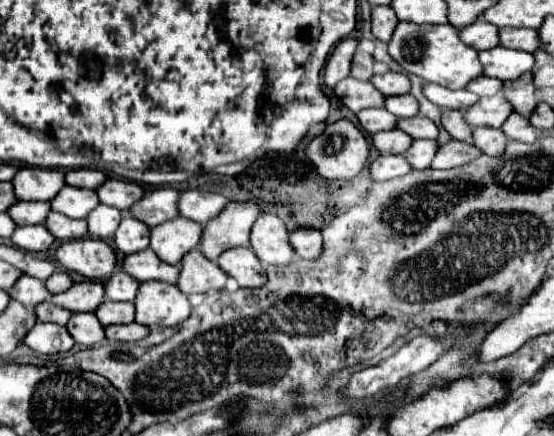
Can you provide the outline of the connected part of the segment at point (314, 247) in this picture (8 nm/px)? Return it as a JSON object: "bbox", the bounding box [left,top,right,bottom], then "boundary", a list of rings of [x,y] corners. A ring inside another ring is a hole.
{"bbox":[290,228,322,260],"boundary":[[[298,228],[290,234],[290,244],[300,258],[316,260],[322,256],[322,234],[316,228]]]}

